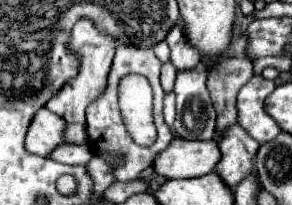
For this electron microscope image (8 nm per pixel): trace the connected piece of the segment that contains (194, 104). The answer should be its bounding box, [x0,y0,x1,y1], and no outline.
[175,64,215,140]

